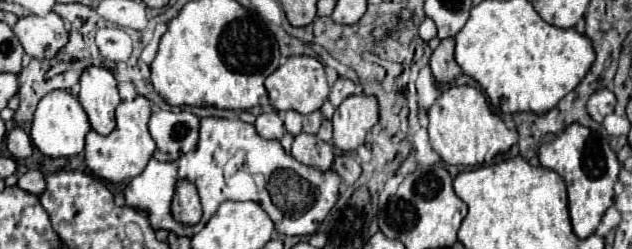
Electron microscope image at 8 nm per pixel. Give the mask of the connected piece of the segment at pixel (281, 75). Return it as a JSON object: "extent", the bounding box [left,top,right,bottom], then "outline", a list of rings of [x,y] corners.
{"extent":[265,56,329,114],"outline":[[[289,56],[283,66],[279,66],[265,80],[265,88],[275,110],[295,110],[299,114],[311,114],[323,106],[329,94],[327,76],[323,64],[311,56]]]}

